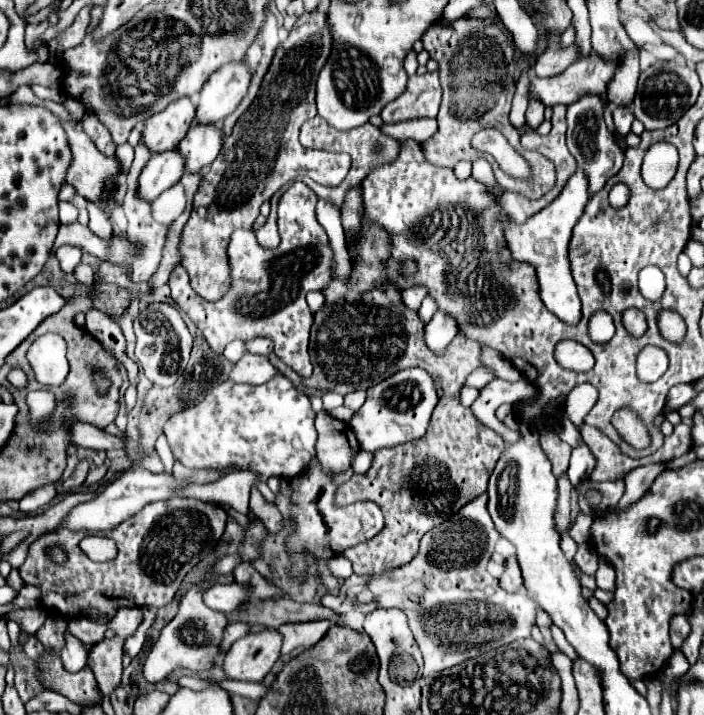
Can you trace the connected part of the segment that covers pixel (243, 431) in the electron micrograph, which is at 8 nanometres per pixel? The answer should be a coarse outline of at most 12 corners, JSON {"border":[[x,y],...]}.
{"border":[[283,374],[225,380],[171,416],[187,468],[291,480],[315,456],[309,398]]}

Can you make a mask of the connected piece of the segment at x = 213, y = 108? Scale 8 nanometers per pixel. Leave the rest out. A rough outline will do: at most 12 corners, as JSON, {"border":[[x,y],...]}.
{"border":[[245,60],[221,66],[193,98],[195,122],[219,122],[245,98]]}

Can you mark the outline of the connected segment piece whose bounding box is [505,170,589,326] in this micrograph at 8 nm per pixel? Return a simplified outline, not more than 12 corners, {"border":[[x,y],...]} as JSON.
{"border":[[577,170],[525,224],[505,224],[511,256],[535,266],[543,303],[571,326],[581,302],[567,246],[589,202]]}

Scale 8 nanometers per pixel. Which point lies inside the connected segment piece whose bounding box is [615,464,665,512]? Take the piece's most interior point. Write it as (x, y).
(637, 483)

